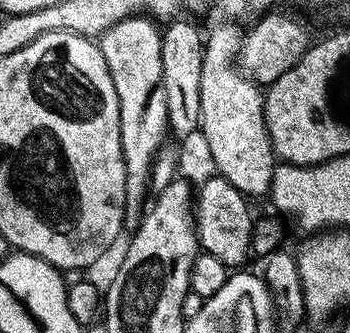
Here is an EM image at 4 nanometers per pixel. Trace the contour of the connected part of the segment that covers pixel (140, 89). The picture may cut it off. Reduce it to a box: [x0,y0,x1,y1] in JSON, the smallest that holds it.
[100,16,168,231]

